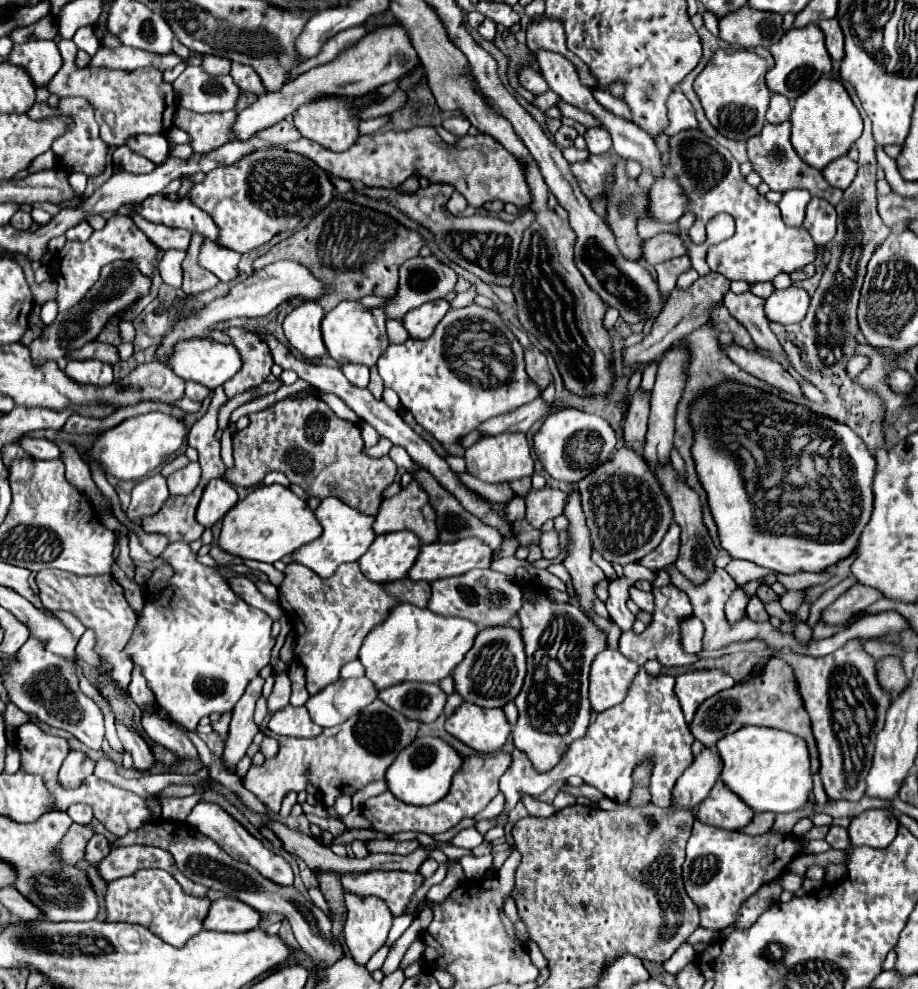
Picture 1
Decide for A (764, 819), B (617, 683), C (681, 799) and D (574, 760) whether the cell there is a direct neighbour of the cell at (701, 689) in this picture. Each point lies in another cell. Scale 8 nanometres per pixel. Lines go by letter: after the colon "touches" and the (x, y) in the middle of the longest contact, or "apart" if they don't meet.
A: apart
B: apart
C: apart
D: touches (679, 703)

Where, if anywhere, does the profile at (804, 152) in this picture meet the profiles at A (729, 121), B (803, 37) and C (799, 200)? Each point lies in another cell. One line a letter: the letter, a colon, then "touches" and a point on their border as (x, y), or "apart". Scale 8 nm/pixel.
A: apart
B: touches (808, 89)
C: apart

